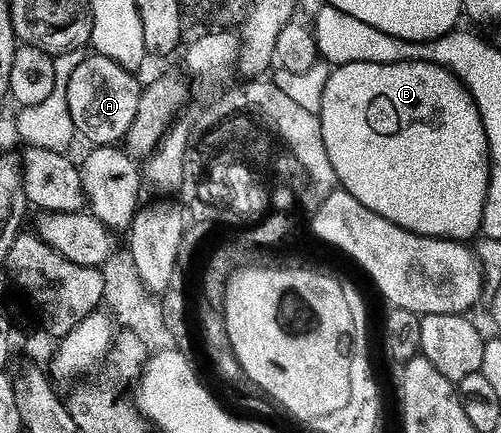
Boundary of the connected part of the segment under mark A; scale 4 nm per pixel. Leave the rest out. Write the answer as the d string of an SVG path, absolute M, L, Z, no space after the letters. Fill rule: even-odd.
M97 53L87 54L72 69L68 80L68 112L71 113L74 130L87 139L90 145L114 145L125 140L128 129L136 117L140 105L143 84L133 70L120 66L116 61Z

